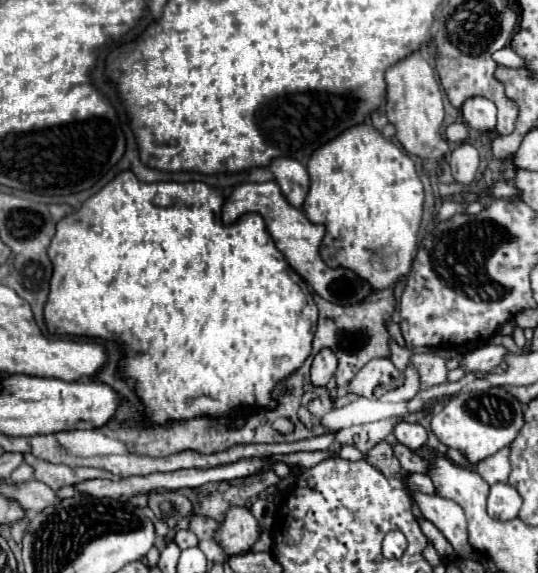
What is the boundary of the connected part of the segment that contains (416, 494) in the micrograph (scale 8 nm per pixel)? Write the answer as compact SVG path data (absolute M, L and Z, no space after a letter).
M411 491L411 497L419 505L425 519L429 519L447 537L461 557L473 555L473 549L467 541L465 513L455 501L443 499L439 495L423 495L421 491Z

